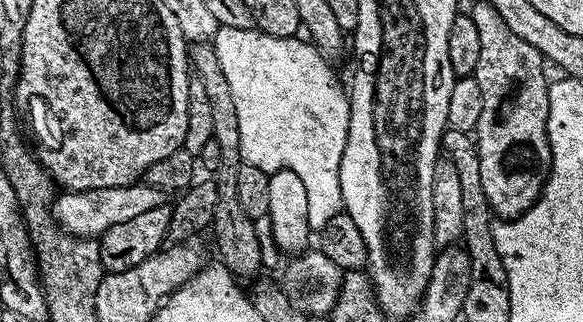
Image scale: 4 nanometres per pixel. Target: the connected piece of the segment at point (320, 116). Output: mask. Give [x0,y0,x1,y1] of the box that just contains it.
[212,27,350,230]

